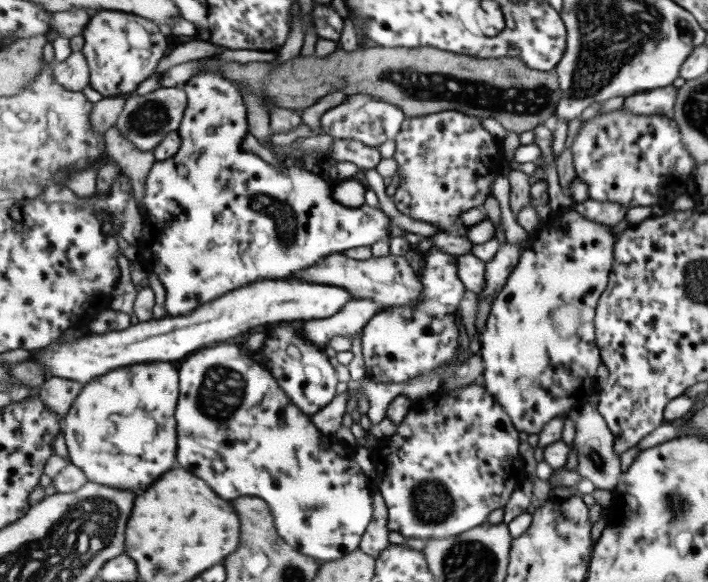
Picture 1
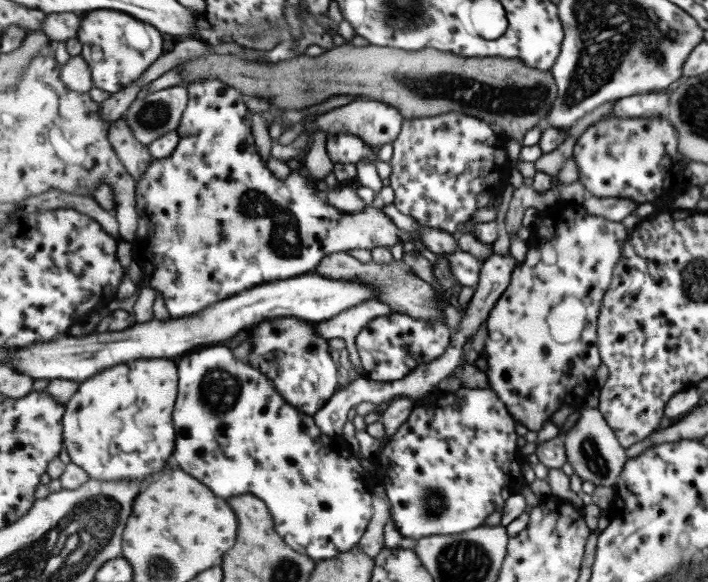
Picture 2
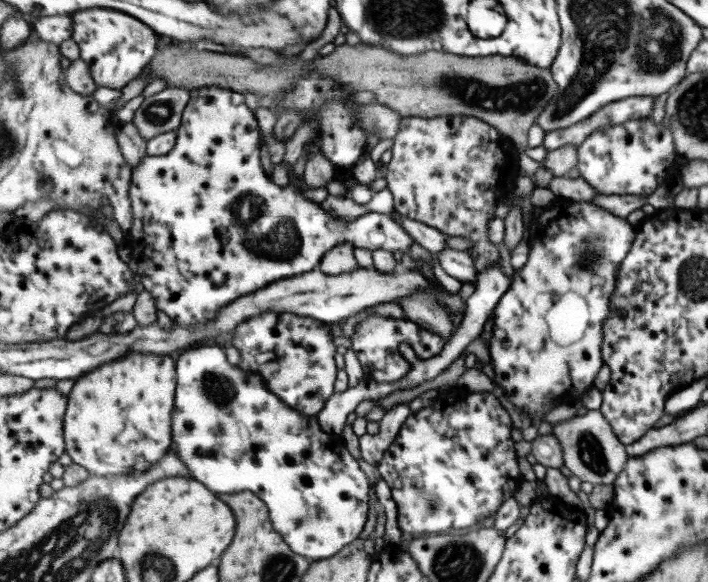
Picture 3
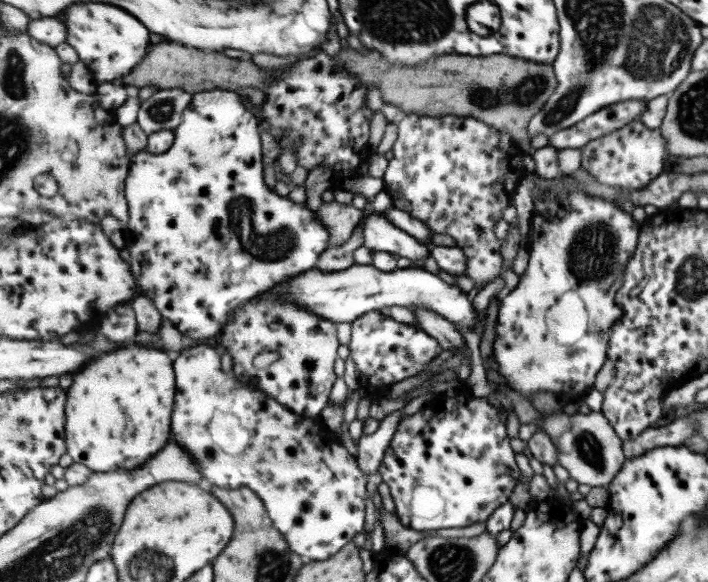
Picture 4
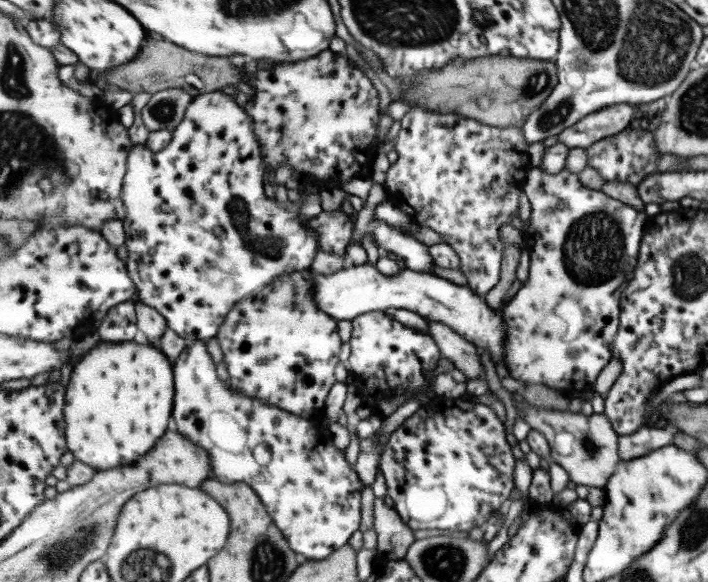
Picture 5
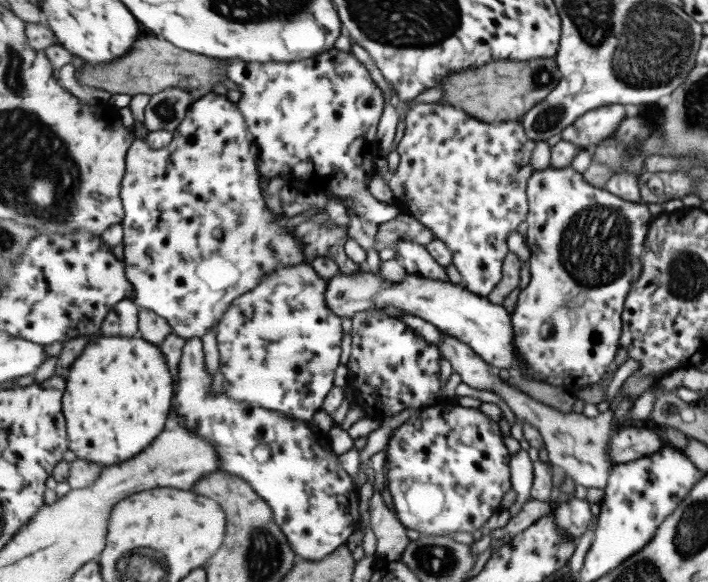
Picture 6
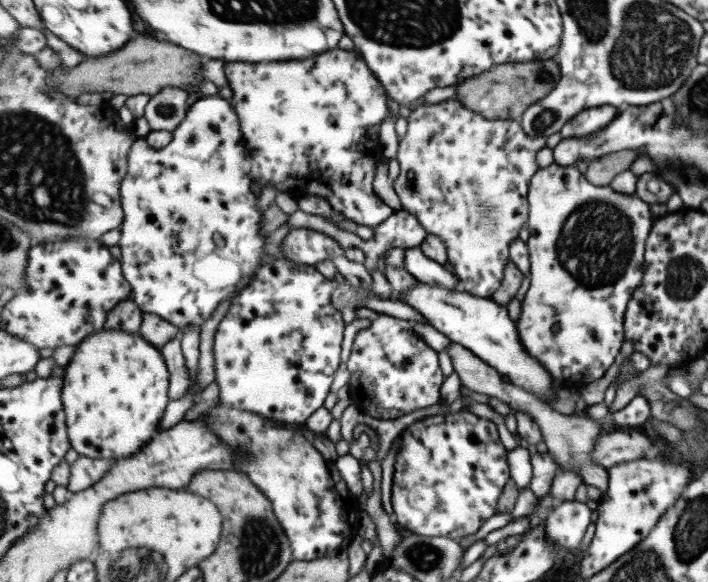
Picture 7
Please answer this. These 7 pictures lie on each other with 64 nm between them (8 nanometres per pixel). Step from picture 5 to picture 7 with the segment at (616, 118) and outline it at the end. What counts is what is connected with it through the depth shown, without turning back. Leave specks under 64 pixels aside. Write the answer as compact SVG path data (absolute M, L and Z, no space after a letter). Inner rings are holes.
M606 105L585 110L571 122L565 124L560 135L562 138L590 137L603 132L615 118L619 116L619 108Z

